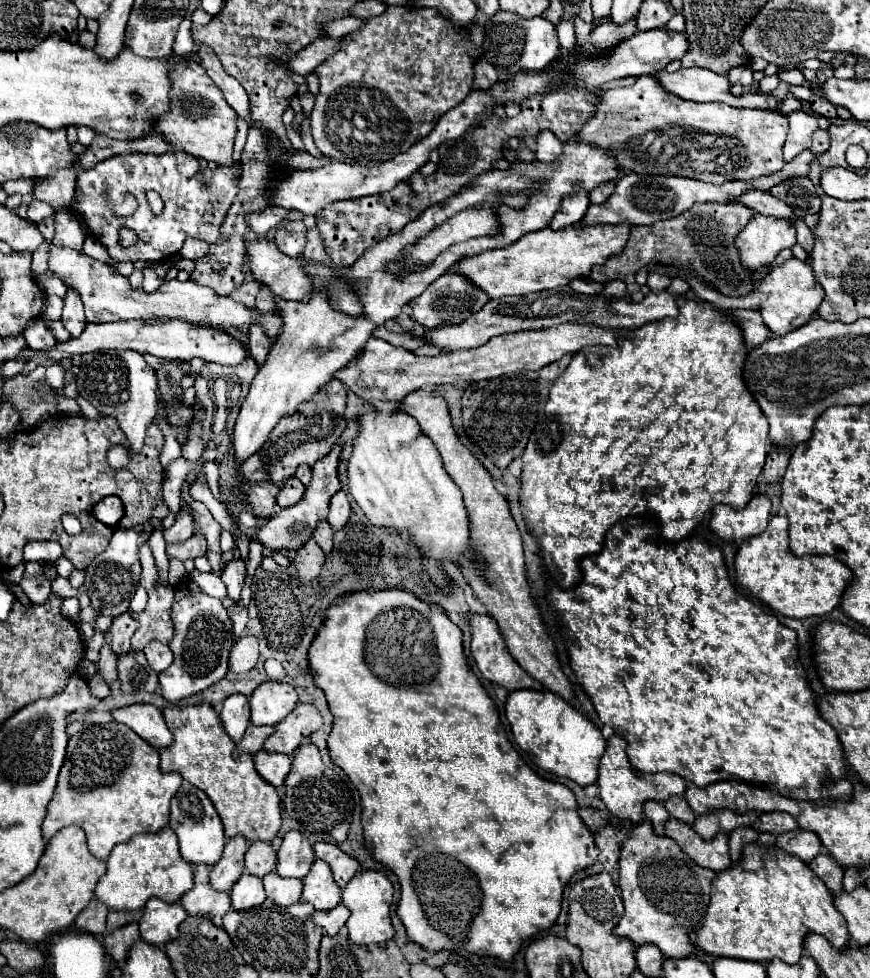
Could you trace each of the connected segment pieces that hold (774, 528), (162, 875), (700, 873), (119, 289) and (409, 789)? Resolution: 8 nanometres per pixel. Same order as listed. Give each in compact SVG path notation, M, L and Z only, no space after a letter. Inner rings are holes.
M772 516L764 534L740 544L736 560L736 582L760 598L772 612L788 618L824 616L840 604L852 574L834 556L794 556L788 548L788 518Z
M164 828L158 834L138 834L130 842L114 846L106 866L108 870L100 878L94 896L110 910L118 912L140 910L148 898L178 902L180 896L192 886L192 866L186 866L186 862L178 858L178 840L170 828Z
M644 820L632 828L620 852L620 880L624 916L614 928L616 936L632 940L636 946L654 944L664 958L688 958L696 954L686 924L700 924L710 904L710 890L716 872L692 862L680 846L666 836L656 836Z
M48 244L48 268L52 274L60 276L68 288L72 288L80 294L88 322L147 320L162 316L167 319L192 322L192 324L204 324L224 331L229 328L248 330L252 322L260 322L264 326L266 334L272 338L278 336L280 328L282 328L282 320L278 316L248 310L244 304L238 304L228 296L216 296L210 288L198 286L192 280L188 280L188 282L170 280L168 284L162 284L152 294L144 292L142 288L132 288L128 278L122 276L114 266L94 260L94 258L86 256L82 250L74 250L68 246Z
M364 590L358 594L346 594L336 598L332 608L326 612L324 626L320 626L316 634L316 642L312 642L308 650L310 672L314 676L316 686L320 686L326 694L330 712L334 714L334 728L328 738L328 750L332 762L340 766L350 782L358 788L362 798L362 826L364 840L372 846L374 858L388 866L400 882L400 902L398 902L398 918L406 926L406 934L420 944L424 950L450 950L460 952L466 950L478 956L494 956L504 962L512 962L518 954L524 940L534 934L548 930L558 914L562 904L564 886L570 878L592 866L598 858L598 848L594 846L594 834L582 822L578 814L578 802L574 792L558 782L550 782L538 776L520 754L504 740L500 742L500 718L496 706L476 674L470 670L464 650L462 650L462 630L446 616L440 606L426 606L414 596L402 590ZM416 838L422 842L416 846Z

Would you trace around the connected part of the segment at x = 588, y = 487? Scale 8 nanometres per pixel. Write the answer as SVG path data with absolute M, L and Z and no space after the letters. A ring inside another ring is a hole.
M680 298L680 316L678 318L664 318L658 322L644 324L642 328L634 330L636 338L622 338L622 329L618 330L618 346L588 346L582 348L578 354L574 354L572 362L564 370L564 374L554 382L550 390L550 398L544 408L544 420L534 428L534 434L530 436L530 442L522 454L522 474L520 474L520 510L526 520L526 526L536 538L544 566L554 576L556 584L562 590L572 590L582 582L580 572L580 560L590 554L598 554L604 546L606 532L626 518L652 518L658 526L660 540L666 542L678 542L686 538L708 512L714 510L718 504L726 504L734 510L742 510L750 498L756 492L758 478L764 468L764 460L768 456L770 444L768 444L768 422L758 404L748 394L744 380L742 380L742 364L748 354L748 348L742 342L742 334L738 326L726 316L724 312L718 312L708 302L696 304L692 300Z

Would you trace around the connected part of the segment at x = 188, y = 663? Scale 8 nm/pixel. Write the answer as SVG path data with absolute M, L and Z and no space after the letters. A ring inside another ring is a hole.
M180 582L176 586L176 600L172 606L172 622L176 626L176 636L170 642L174 652L174 662L164 670L160 680L162 696L168 702L178 702L192 694L210 688L214 682L222 680L228 672L228 656L234 646L232 622L220 600L204 594L194 582Z

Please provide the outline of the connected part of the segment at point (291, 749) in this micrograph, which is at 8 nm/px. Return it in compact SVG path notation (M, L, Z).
M298 702L296 708L276 724L274 734L264 742L266 752L280 752L286 756L294 756L296 748L306 744L310 734L322 726L322 716L312 704Z

